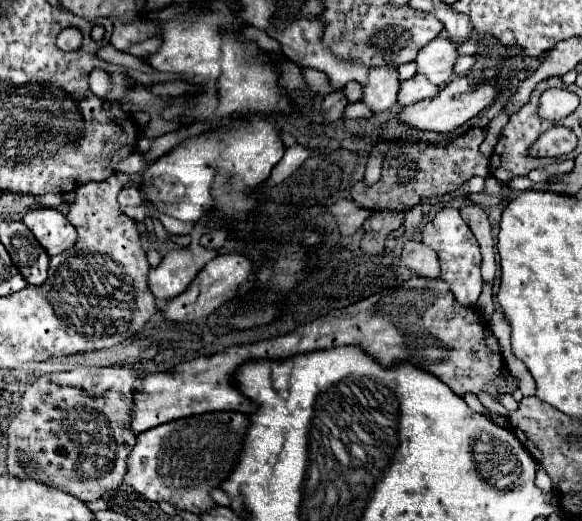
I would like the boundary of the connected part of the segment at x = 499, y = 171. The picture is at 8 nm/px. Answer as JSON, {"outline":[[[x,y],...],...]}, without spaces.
{"outline":[[[552,76],[552,78],[546,78],[546,80],[542,80],[540,84],[536,84],[536,88],[532,90],[530,100],[528,100],[518,112],[514,112],[514,114],[510,116],[510,122],[508,122],[506,128],[502,130],[500,142],[496,144],[494,154],[490,156],[490,174],[492,174],[498,182],[502,182],[504,186],[512,180],[512,176],[528,176],[530,170],[542,168],[542,166],[546,166],[546,164],[556,162],[556,158],[530,158],[530,156],[528,156],[528,148],[530,148],[530,144],[532,144],[542,132],[546,132],[548,128],[556,126],[556,122],[548,122],[548,120],[542,120],[542,118],[538,116],[538,100],[540,100],[542,92],[546,92],[548,88],[552,88],[552,86],[562,86],[562,84],[564,84],[564,82],[560,80],[560,76]]]}

